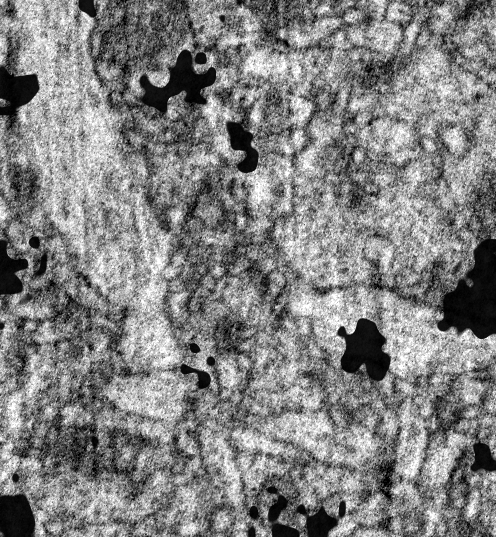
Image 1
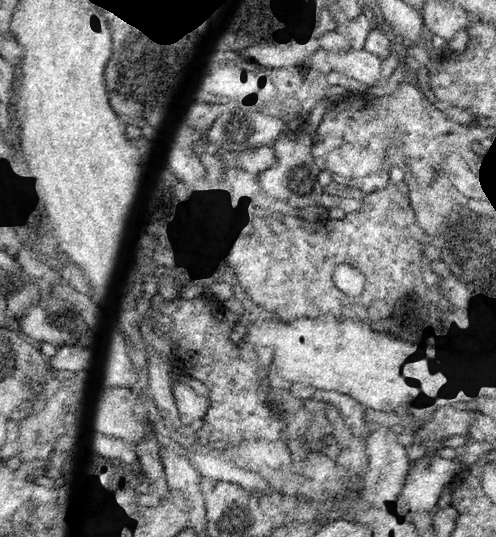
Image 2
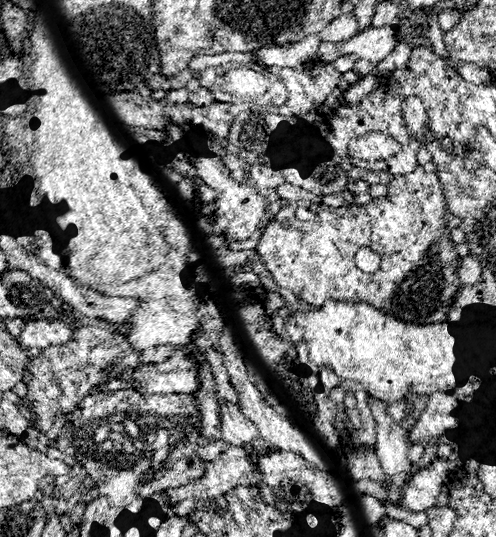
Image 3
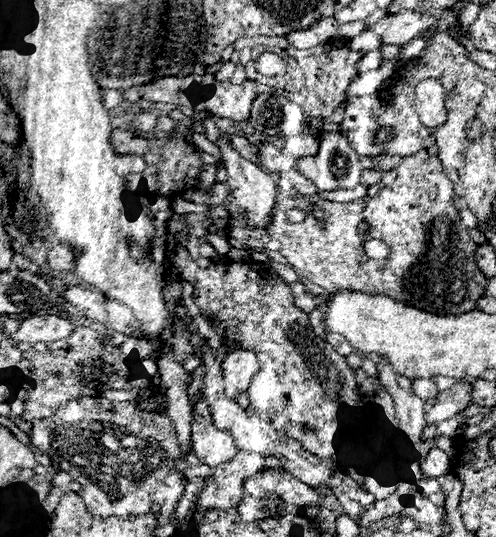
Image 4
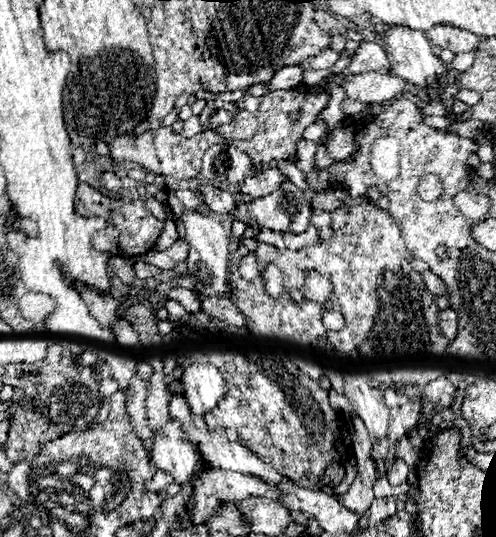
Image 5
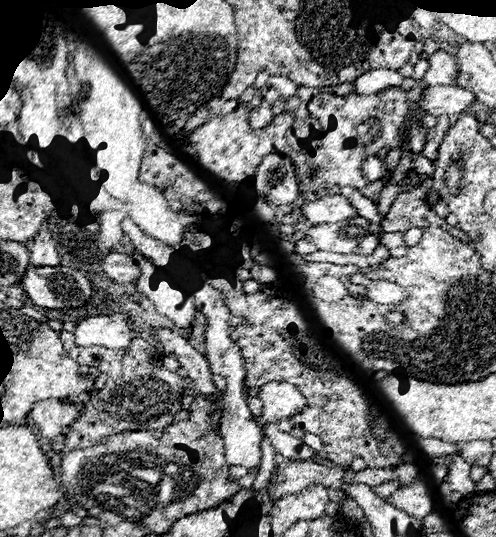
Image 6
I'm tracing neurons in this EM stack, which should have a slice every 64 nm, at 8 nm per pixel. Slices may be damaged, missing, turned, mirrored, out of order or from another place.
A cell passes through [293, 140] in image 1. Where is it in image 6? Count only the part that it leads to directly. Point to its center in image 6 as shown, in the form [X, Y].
[330, 211]

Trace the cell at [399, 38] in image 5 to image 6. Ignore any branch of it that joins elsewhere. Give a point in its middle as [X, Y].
[477, 70]

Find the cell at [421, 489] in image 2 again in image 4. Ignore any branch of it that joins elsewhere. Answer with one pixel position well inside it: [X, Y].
[437, 464]

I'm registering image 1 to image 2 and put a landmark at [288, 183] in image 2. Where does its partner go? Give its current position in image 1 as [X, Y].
[324, 163]

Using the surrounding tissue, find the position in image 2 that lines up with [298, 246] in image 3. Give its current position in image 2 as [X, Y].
[270, 262]

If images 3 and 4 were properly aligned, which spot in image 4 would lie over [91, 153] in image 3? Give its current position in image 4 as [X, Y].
[78, 166]

